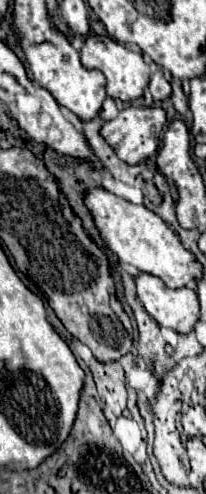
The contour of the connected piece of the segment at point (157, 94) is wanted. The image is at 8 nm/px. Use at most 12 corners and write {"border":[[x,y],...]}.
{"border":[[161,70],[151,76],[149,90],[155,102],[171,94]]}

